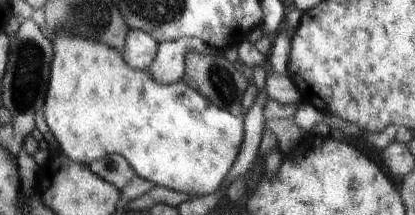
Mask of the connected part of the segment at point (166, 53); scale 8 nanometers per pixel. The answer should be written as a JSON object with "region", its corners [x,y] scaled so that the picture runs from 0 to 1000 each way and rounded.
{"region":[[[441,172],[388,205],[383,260],[361,307],[361,330],[398,391],[443,372],[451,256],[458,237],[470,237],[470,191],[465,172]]]}

